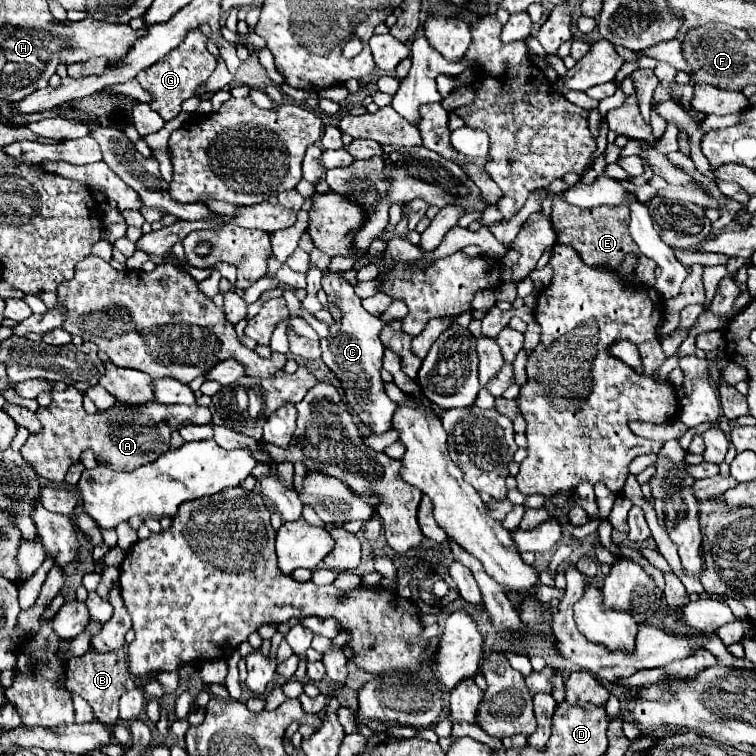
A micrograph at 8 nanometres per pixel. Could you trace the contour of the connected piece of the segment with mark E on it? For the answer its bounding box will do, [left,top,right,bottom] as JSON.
[552,199,656,287]

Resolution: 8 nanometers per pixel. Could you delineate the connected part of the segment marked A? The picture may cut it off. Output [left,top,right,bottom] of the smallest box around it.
[20,381,210,483]

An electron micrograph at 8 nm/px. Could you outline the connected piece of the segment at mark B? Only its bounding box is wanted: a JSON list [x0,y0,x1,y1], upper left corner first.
[66,649,136,725]

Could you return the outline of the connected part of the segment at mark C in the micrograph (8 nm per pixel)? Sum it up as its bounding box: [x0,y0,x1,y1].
[322,273,396,433]

